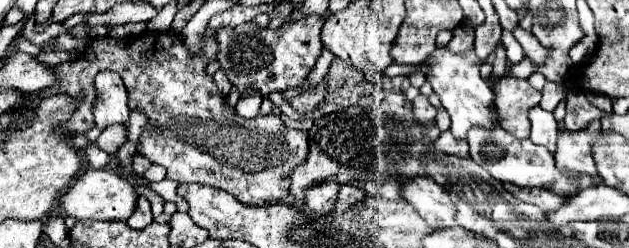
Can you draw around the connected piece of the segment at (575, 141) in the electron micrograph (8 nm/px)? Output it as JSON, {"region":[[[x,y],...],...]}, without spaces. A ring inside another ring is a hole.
{"region":[[[593,121],[583,131],[559,131],[557,135],[557,149],[555,149],[555,163],[559,169],[569,169],[577,173],[591,173],[595,175],[595,185],[601,185],[601,179],[595,171],[593,161],[593,143],[599,139],[599,121]]]}

